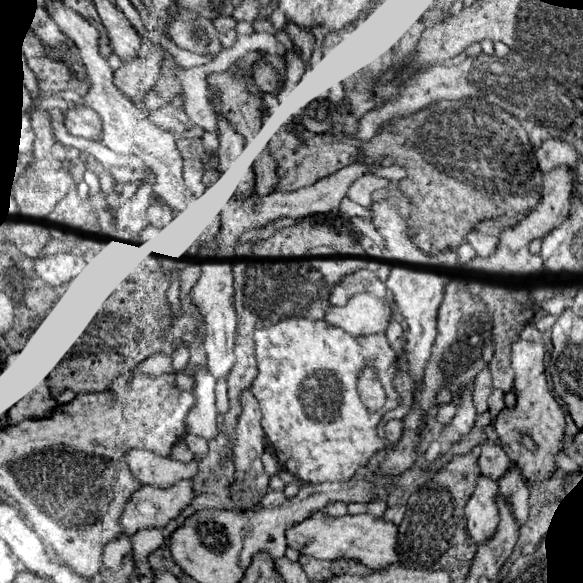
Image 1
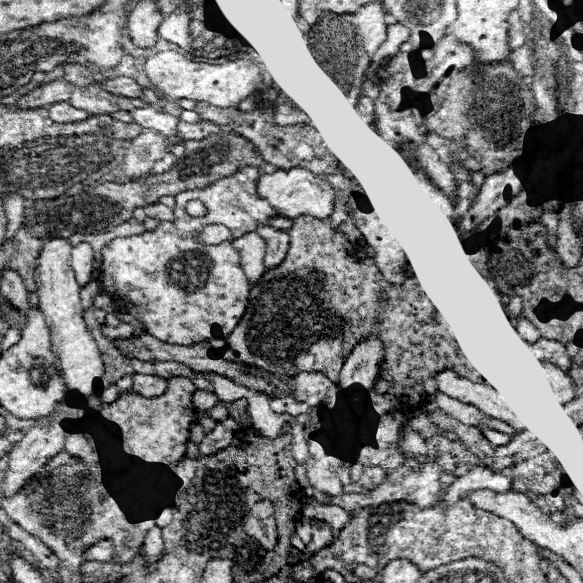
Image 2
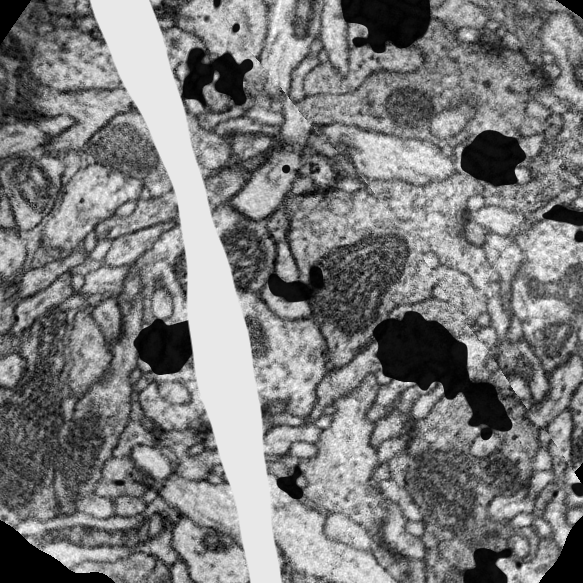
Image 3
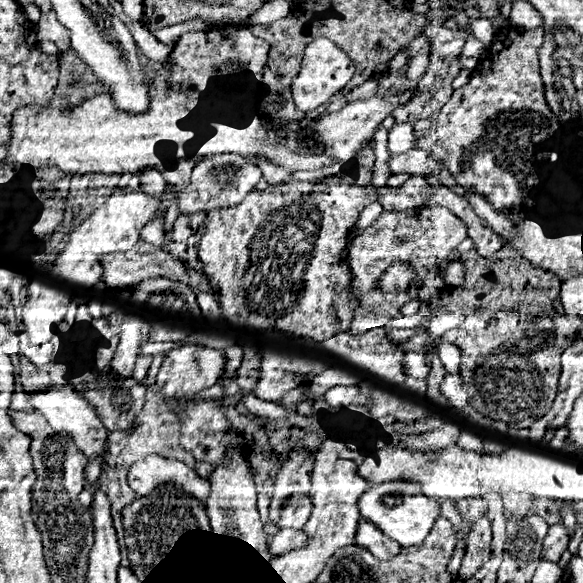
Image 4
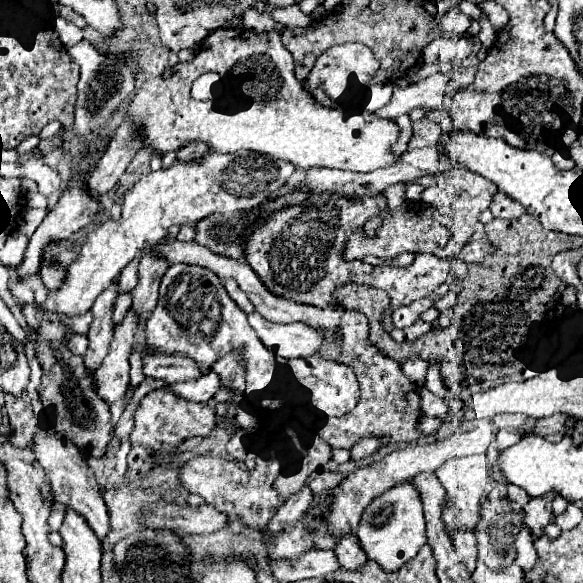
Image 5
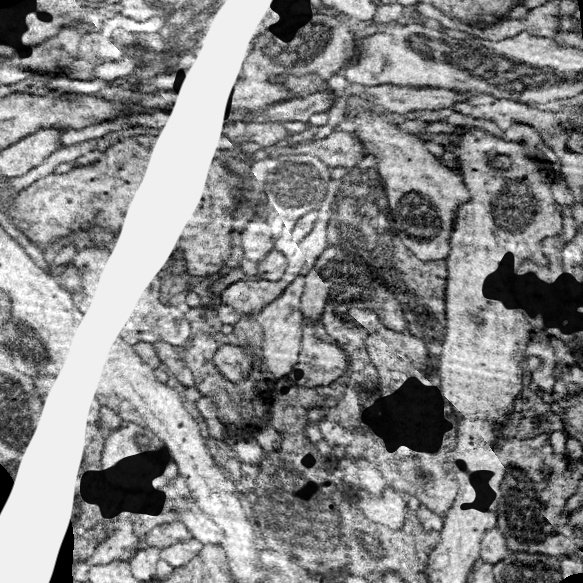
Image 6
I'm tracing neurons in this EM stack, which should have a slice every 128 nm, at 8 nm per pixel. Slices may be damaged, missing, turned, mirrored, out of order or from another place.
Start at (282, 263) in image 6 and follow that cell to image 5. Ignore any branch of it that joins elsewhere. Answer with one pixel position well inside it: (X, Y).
(232, 372)

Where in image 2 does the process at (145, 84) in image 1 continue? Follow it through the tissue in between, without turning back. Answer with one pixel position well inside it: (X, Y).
(526, 445)

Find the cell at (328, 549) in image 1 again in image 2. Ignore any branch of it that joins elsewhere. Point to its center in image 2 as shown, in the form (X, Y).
(78, 358)

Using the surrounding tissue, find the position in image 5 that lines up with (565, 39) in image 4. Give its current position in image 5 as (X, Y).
(582, 15)

